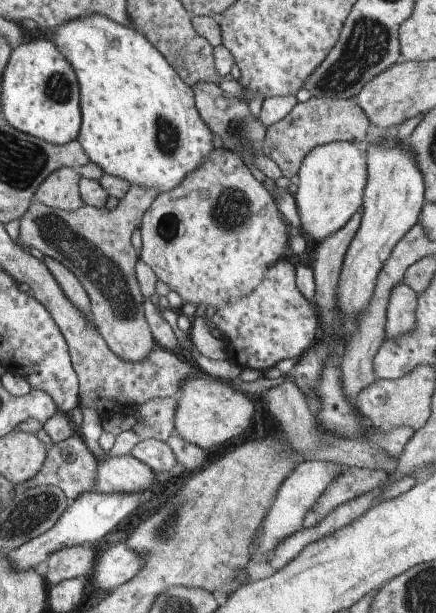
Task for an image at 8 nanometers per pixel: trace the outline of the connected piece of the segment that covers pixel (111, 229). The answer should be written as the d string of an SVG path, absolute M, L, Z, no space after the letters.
M130 185L127 193L118 201L113 210L97 209L84 204L73 211L56 210L44 206L37 200L31 201L25 213L18 220L18 242L24 250L34 247L43 256L51 256L60 261L82 285L90 303L90 322L98 334L106 341L109 349L122 360L138 362L146 358L148 351L155 347L150 329L143 318L141 295L135 280L135 251L131 247L131 233L140 227L142 215L157 195L155 190Z

